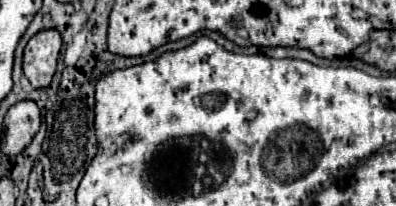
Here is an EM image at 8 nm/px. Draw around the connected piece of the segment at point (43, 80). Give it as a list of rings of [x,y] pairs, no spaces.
[[[57,30],[37,32],[25,46],[23,74],[33,88],[47,88],[55,74],[61,52],[61,34]]]

